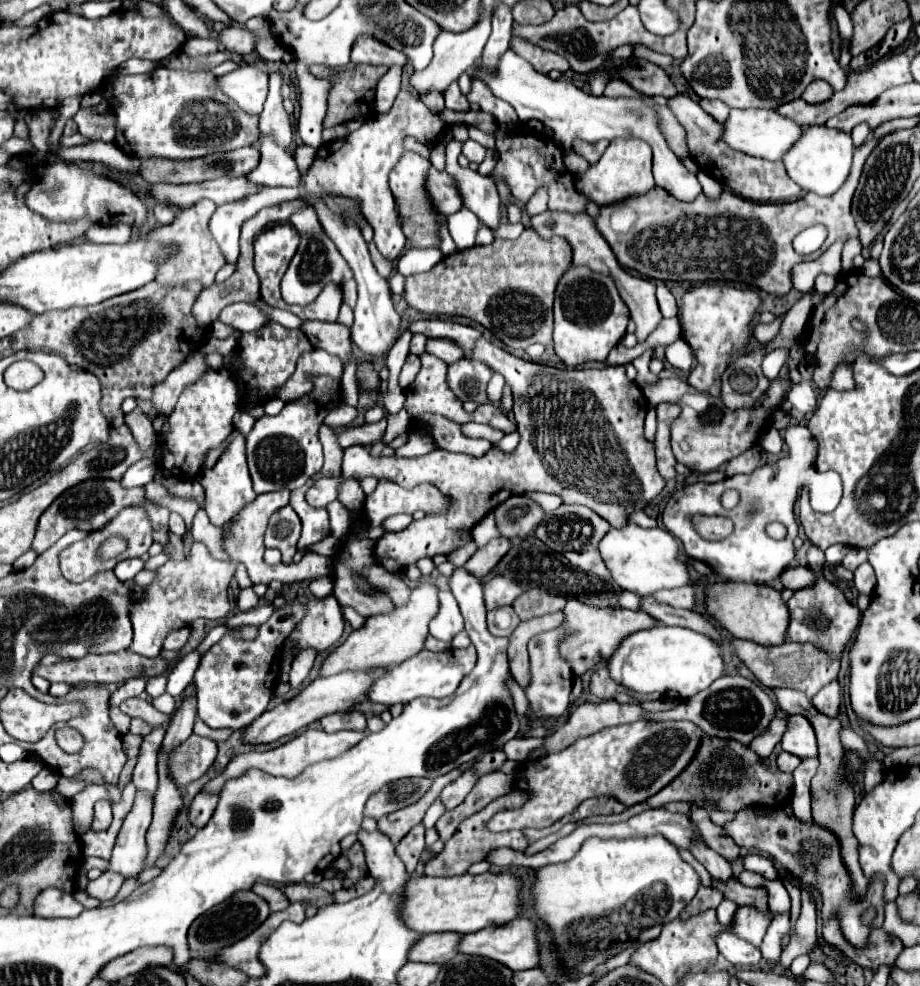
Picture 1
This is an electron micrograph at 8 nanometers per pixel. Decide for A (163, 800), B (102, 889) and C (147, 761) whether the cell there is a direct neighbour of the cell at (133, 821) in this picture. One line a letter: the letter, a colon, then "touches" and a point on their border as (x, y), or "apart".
A: touches (147, 831)
B: touches (116, 874)
C: touches (147, 792)

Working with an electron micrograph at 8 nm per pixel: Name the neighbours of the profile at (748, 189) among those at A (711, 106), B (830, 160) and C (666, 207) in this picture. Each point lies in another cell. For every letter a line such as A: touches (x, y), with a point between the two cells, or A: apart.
A: touches (709, 113)
B: touches (790, 178)
C: touches (759, 201)

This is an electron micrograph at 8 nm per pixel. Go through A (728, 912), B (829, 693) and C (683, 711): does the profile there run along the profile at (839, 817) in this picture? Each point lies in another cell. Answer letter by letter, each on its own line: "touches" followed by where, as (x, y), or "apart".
A: apart
B: touches (821, 711)
C: touches (773, 698)

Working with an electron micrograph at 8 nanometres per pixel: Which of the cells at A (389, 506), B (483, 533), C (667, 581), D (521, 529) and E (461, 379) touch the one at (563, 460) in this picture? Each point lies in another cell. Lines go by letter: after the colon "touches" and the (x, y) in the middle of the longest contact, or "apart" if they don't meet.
A: touches (420, 484)
B: touches (478, 522)
C: touches (618, 526)
D: touches (507, 499)
E: touches (475, 360)

